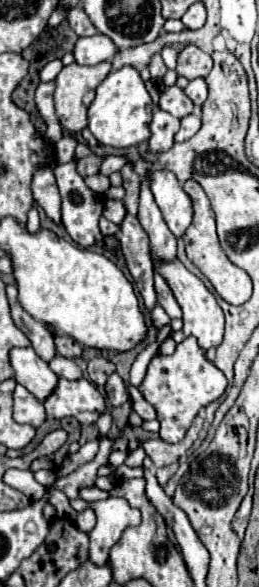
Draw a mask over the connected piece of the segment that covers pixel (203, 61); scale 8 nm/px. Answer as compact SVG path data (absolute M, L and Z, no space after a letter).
M187 45L181 53L179 53L179 61L177 61L177 73L187 77L187 79L197 79L197 77L207 77L209 71L213 67L213 61L207 53L203 53L199 47L195 45Z

